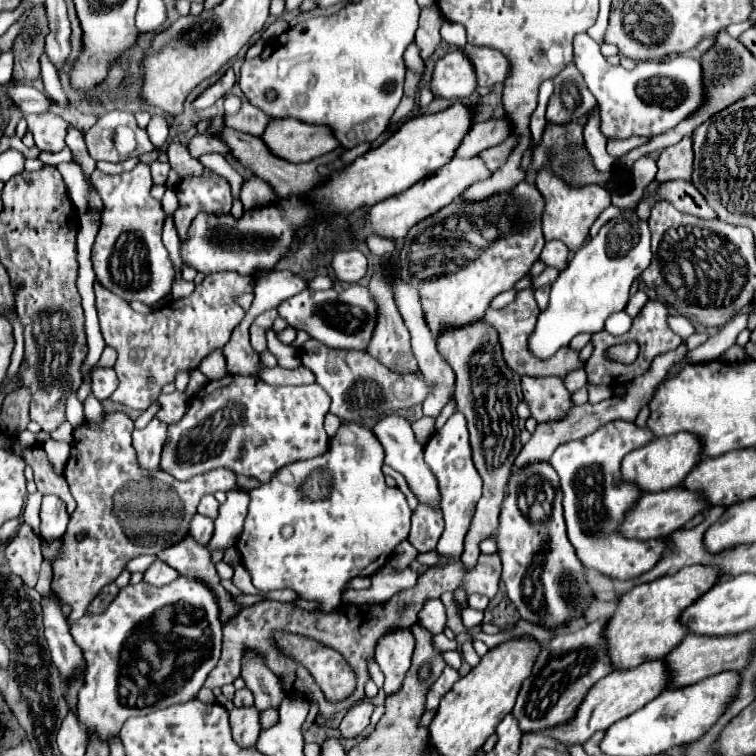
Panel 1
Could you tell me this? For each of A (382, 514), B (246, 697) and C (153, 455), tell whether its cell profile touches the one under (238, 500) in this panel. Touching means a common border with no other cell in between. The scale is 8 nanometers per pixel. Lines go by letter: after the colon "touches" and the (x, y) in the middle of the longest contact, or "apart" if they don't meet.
A: touches (245, 519)
B: apart
C: apart

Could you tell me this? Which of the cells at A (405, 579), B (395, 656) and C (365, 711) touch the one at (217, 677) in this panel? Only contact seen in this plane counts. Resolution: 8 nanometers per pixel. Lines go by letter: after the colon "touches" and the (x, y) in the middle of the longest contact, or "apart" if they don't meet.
A: touches (386, 601)
B: touches (384, 634)
C: touches (355, 704)

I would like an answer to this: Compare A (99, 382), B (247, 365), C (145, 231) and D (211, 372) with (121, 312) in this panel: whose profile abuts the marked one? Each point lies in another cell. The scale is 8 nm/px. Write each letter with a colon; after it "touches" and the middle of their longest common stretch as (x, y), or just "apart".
A: touches (117, 379)
B: touches (231, 334)
C: touches (112, 292)
D: touches (208, 354)

